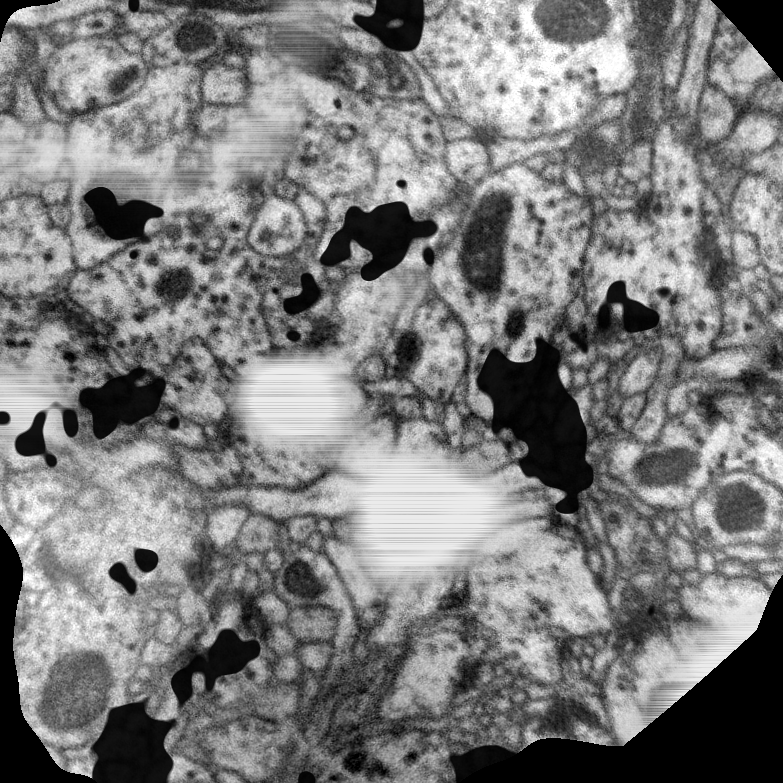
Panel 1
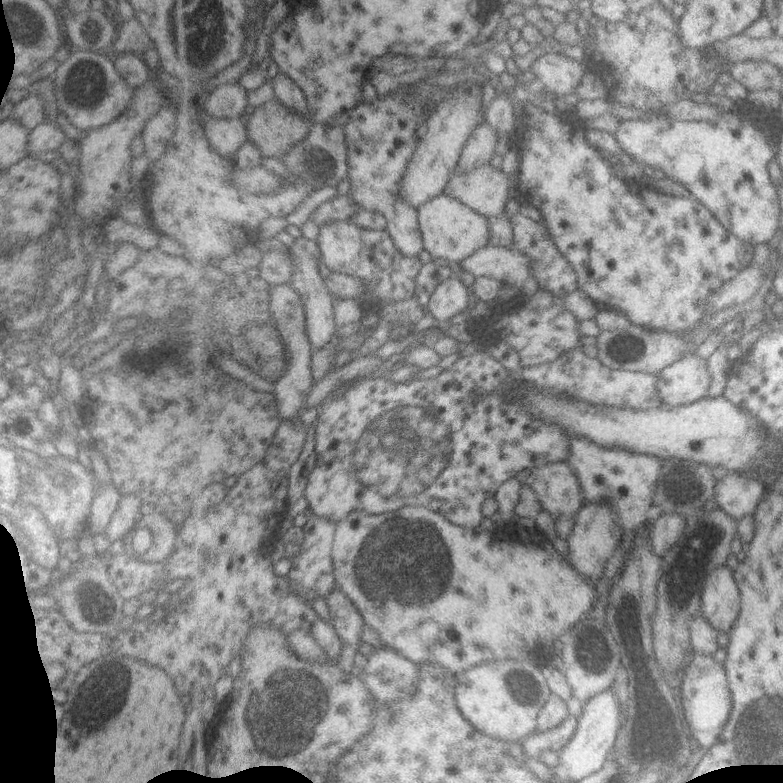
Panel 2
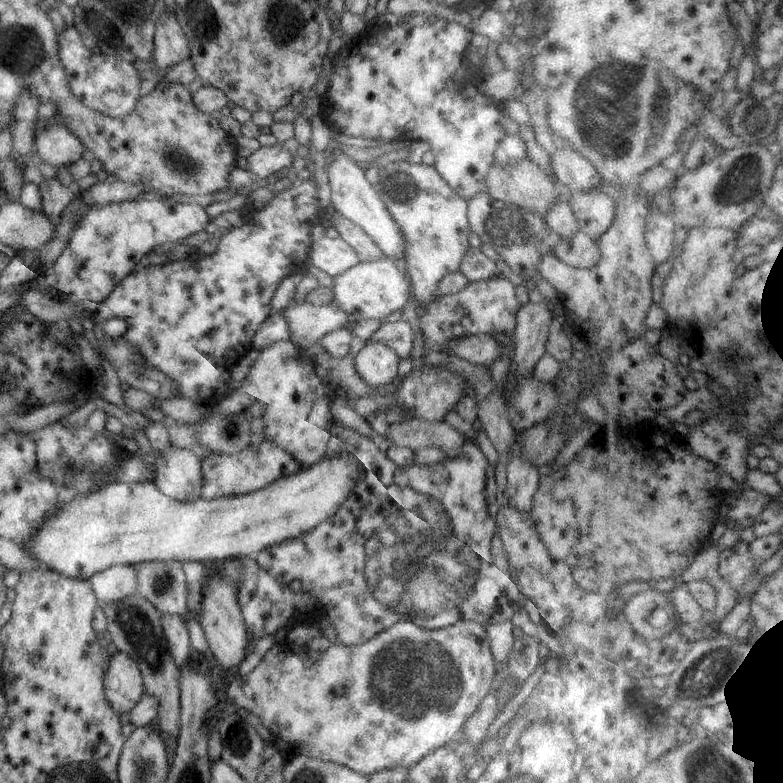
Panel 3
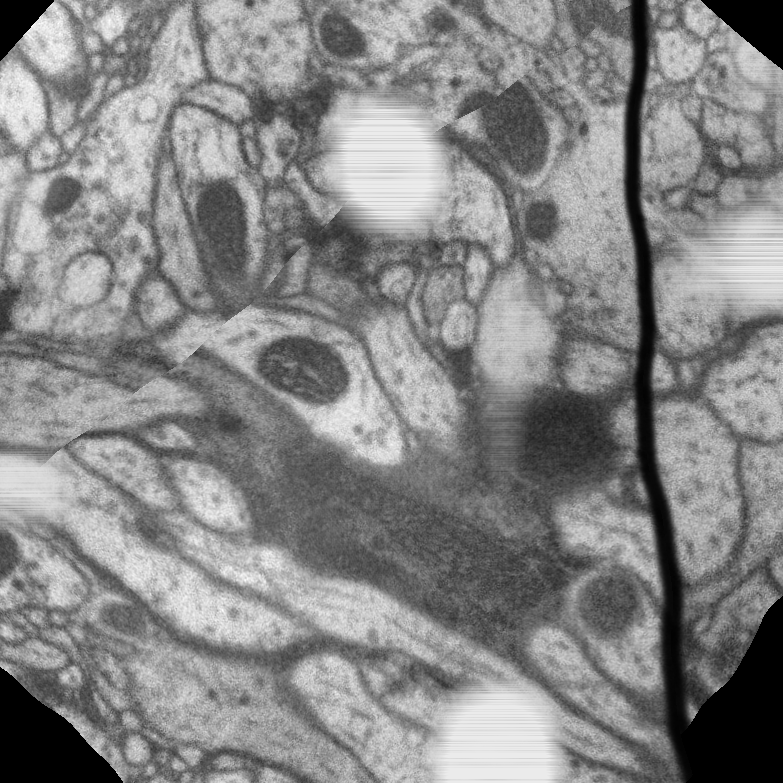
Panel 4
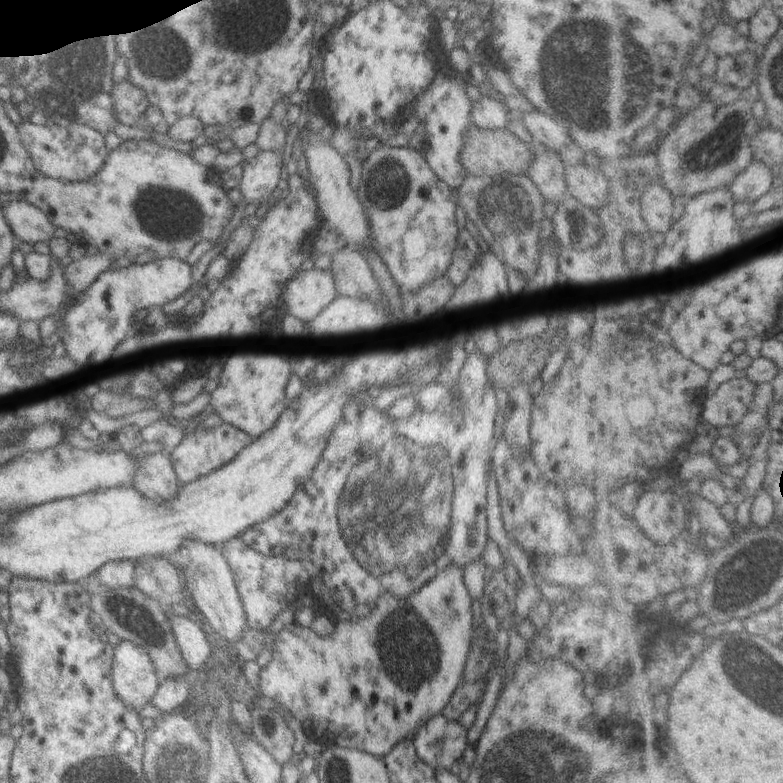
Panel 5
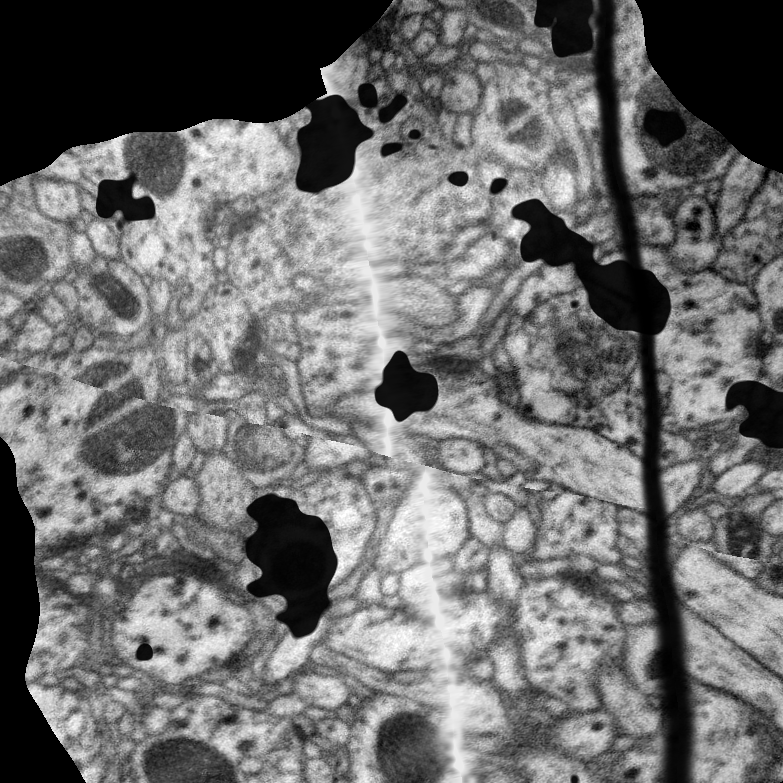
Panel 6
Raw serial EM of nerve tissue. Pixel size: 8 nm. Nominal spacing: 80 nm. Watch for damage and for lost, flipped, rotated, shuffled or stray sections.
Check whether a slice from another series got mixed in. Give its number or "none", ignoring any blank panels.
4

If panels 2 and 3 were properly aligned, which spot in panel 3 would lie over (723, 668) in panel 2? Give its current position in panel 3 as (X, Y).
(124, 739)

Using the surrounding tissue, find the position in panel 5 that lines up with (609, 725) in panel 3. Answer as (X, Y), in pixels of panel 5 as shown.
(622, 649)

